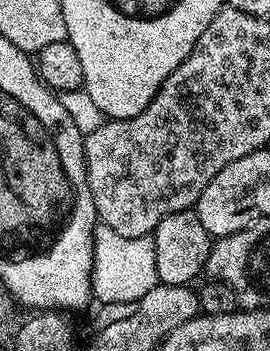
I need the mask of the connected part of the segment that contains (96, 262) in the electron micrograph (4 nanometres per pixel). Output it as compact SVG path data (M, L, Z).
M98 227L93 234L93 295L105 304L136 305L147 290L158 284L155 266L155 242L152 235L123 238L115 230Z

